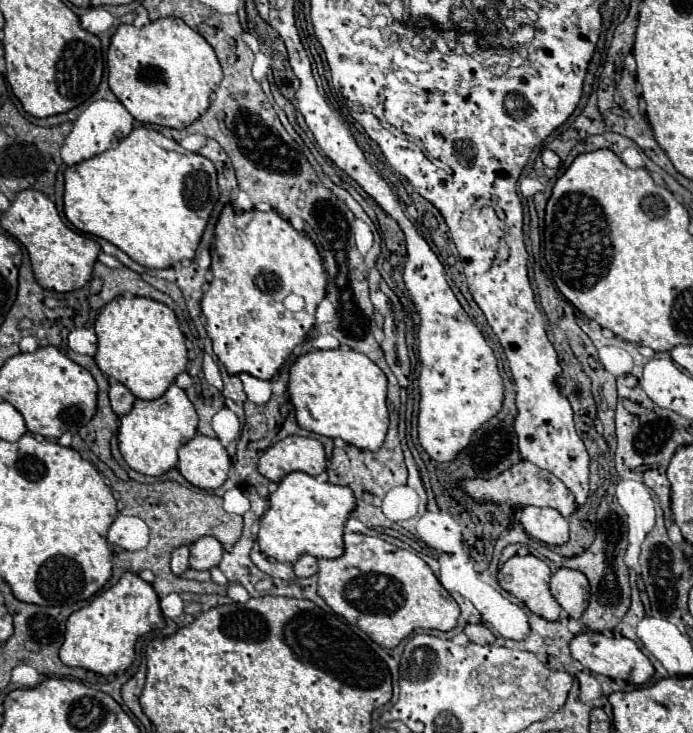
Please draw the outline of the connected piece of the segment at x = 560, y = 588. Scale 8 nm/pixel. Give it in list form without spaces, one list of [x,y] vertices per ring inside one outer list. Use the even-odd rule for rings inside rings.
[[[559,567],[551,575],[551,593],[573,619],[581,619],[589,603],[589,581],[581,571]]]

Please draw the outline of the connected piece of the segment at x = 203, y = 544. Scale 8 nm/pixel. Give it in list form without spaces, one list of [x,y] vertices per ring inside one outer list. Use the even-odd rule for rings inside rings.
[[[203,537],[191,545],[191,567],[211,569],[217,567],[223,557],[223,545],[215,537]]]

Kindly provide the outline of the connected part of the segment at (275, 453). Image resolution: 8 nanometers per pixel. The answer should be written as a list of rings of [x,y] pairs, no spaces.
[[[291,435],[275,443],[261,455],[257,463],[259,473],[273,483],[279,483],[285,475],[293,471],[319,475],[325,471],[325,465],[327,457],[323,445],[313,437],[299,435]]]

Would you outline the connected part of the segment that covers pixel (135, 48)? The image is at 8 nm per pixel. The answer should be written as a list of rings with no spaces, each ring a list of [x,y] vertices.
[[[163,17],[143,27],[119,25],[111,39],[109,87],[139,121],[185,129],[209,109],[209,97],[223,79],[213,47],[177,17]]]

